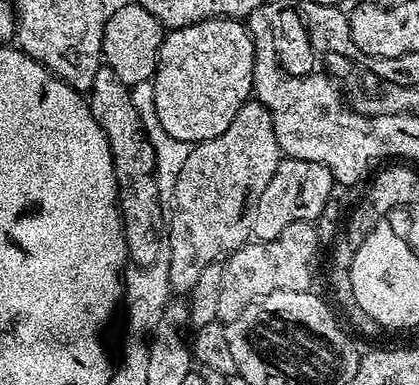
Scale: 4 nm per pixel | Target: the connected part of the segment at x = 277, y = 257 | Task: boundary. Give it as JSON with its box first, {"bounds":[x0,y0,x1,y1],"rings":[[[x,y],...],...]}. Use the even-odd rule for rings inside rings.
{"bounds":[217,222,319,324],"rings":[[[294,222],[271,242],[252,240],[240,250],[234,250],[223,262],[221,304],[217,304],[218,321],[226,324],[237,320],[250,302],[272,292],[310,291],[315,269],[319,266],[319,234],[313,227],[311,222]]]}

